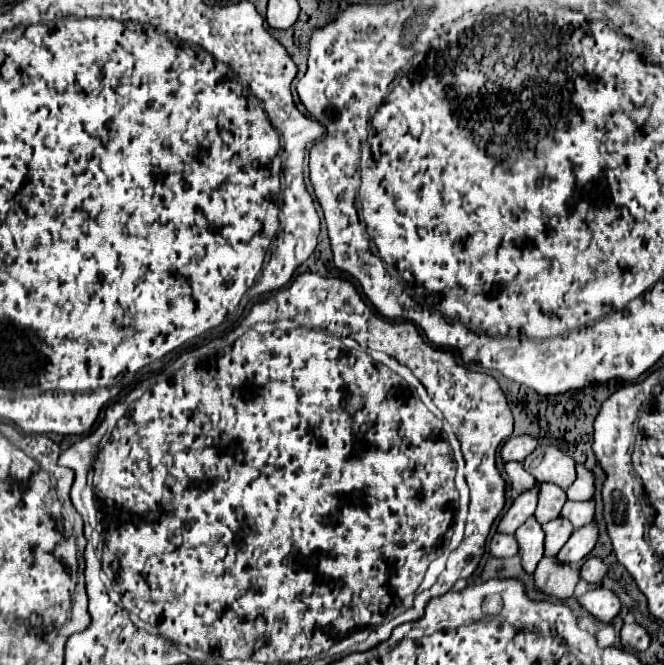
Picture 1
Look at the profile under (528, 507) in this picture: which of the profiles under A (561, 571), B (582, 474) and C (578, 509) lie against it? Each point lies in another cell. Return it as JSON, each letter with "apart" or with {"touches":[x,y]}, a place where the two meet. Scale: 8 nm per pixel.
{"A":"apart","B":"apart","C":"apart"}

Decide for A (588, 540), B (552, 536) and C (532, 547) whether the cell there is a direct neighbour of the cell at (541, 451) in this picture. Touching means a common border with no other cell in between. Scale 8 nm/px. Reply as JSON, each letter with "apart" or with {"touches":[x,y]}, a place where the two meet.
{"A":"apart","B":"apart","C":"apart"}

